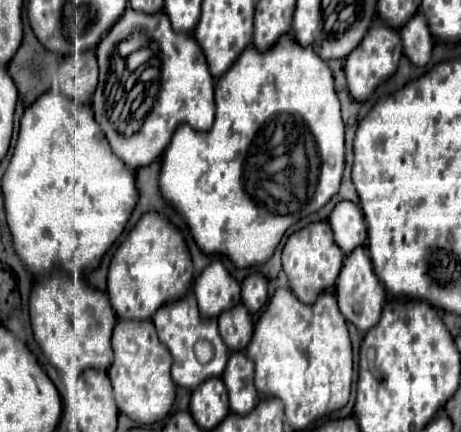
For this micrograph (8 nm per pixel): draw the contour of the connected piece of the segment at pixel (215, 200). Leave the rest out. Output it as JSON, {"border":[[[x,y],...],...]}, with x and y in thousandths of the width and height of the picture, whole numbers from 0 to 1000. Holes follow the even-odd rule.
{"border":[[[616,81],[577,123],[538,109],[521,123],[512,150],[473,183],[469,275],[451,308],[425,308],[408,289],[390,289],[377,303],[351,359],[343,428],[351,461],[395,498],[438,586],[490,590],[508,618],[534,623],[577,609],[629,521],[694,488],[733,447],[742,396],[746,285],[738,271],[738,234],[725,211],[725,178],[677,109],[642,104],[629,81]],[[607,359],[625,363],[620,391],[581,405],[573,387]]]}

